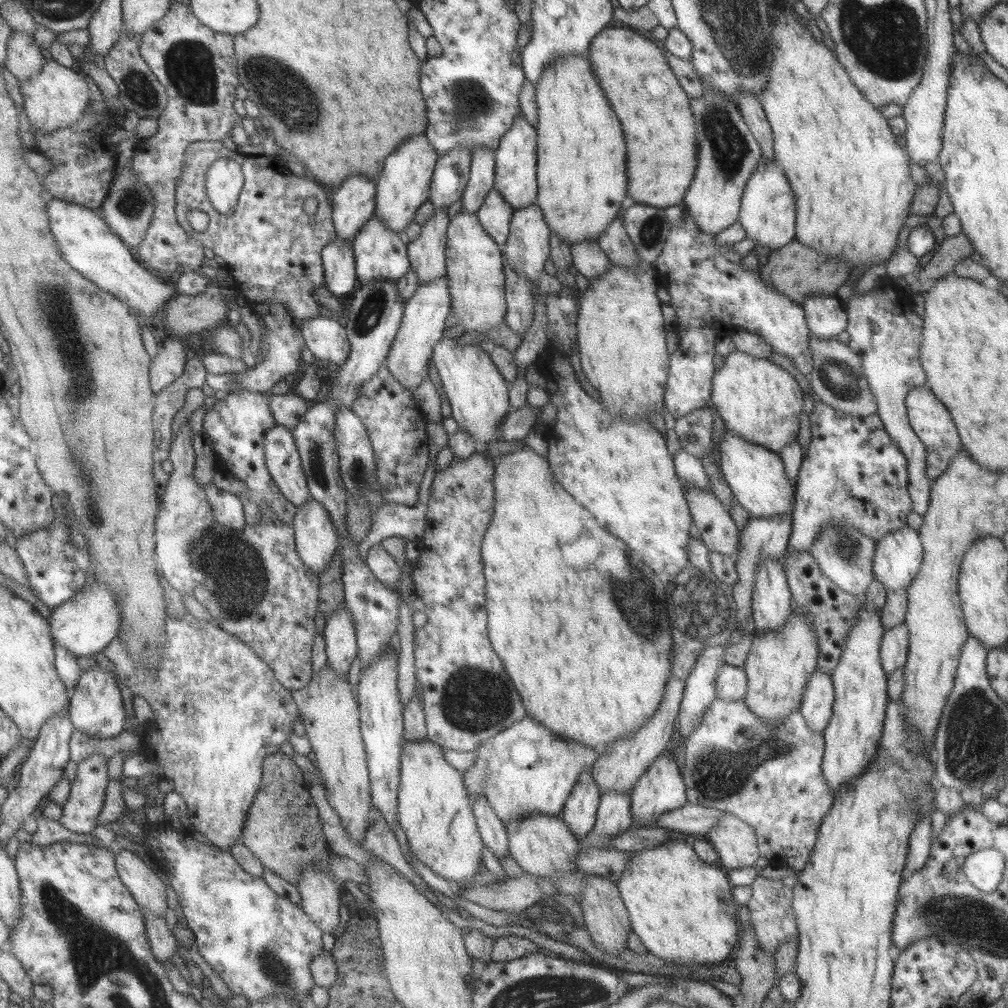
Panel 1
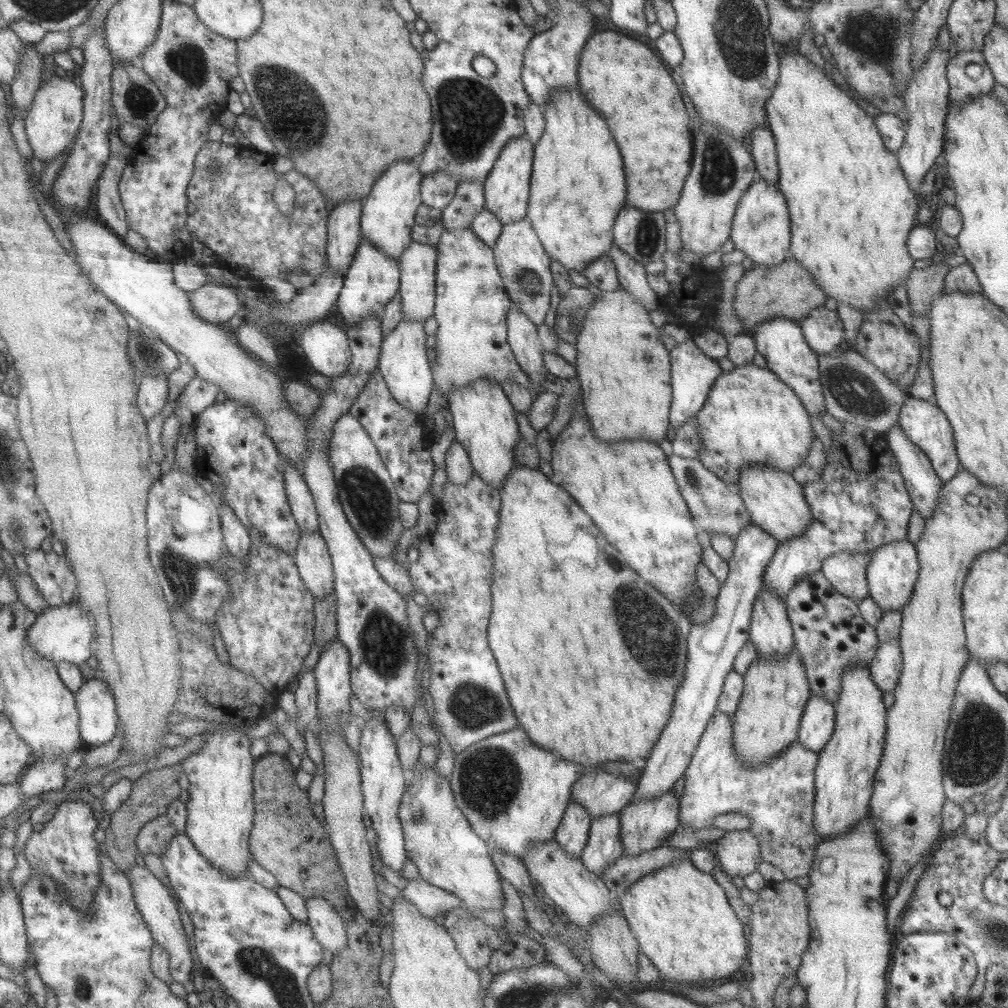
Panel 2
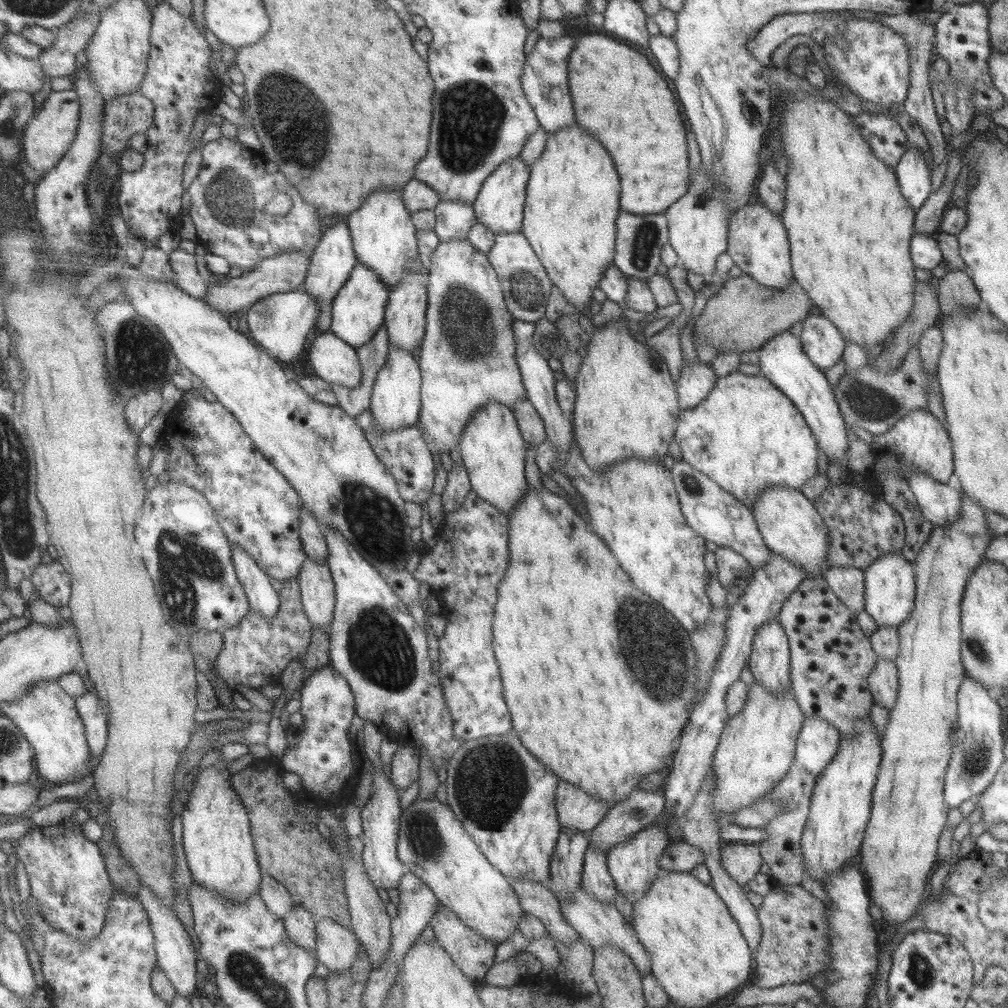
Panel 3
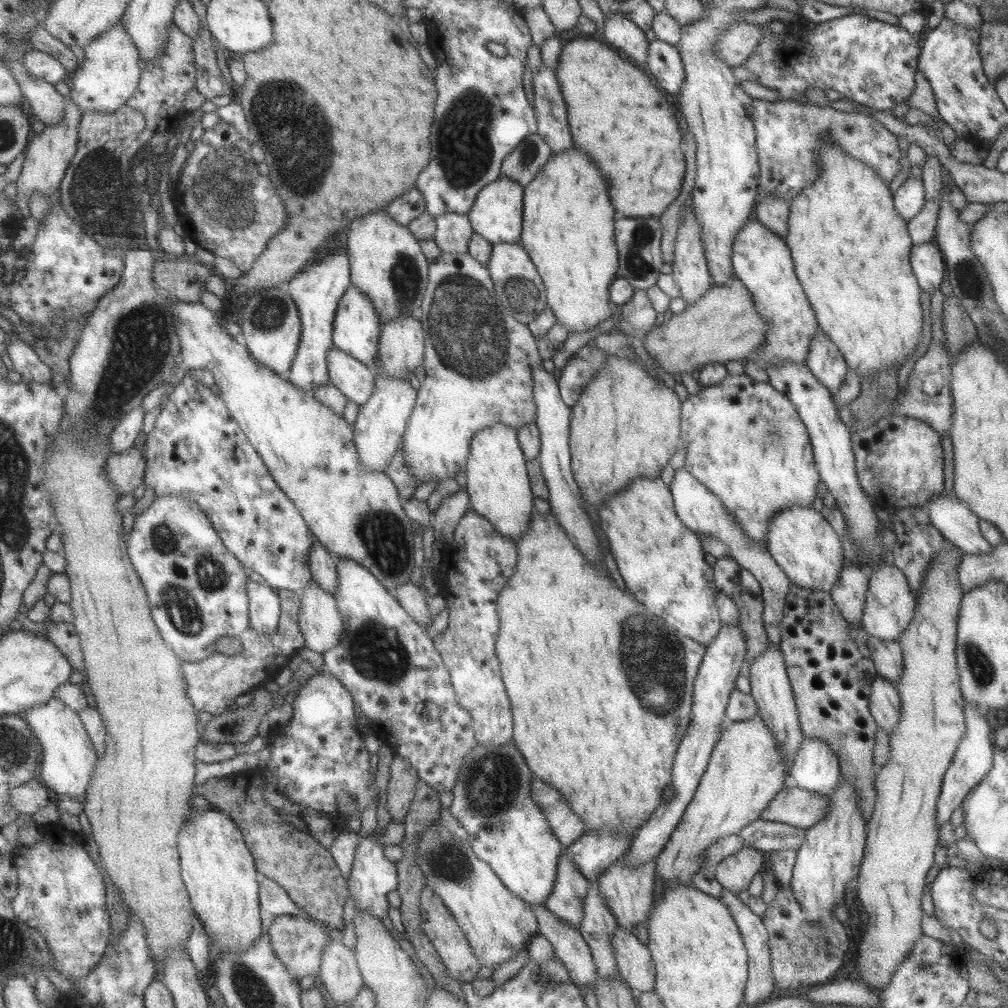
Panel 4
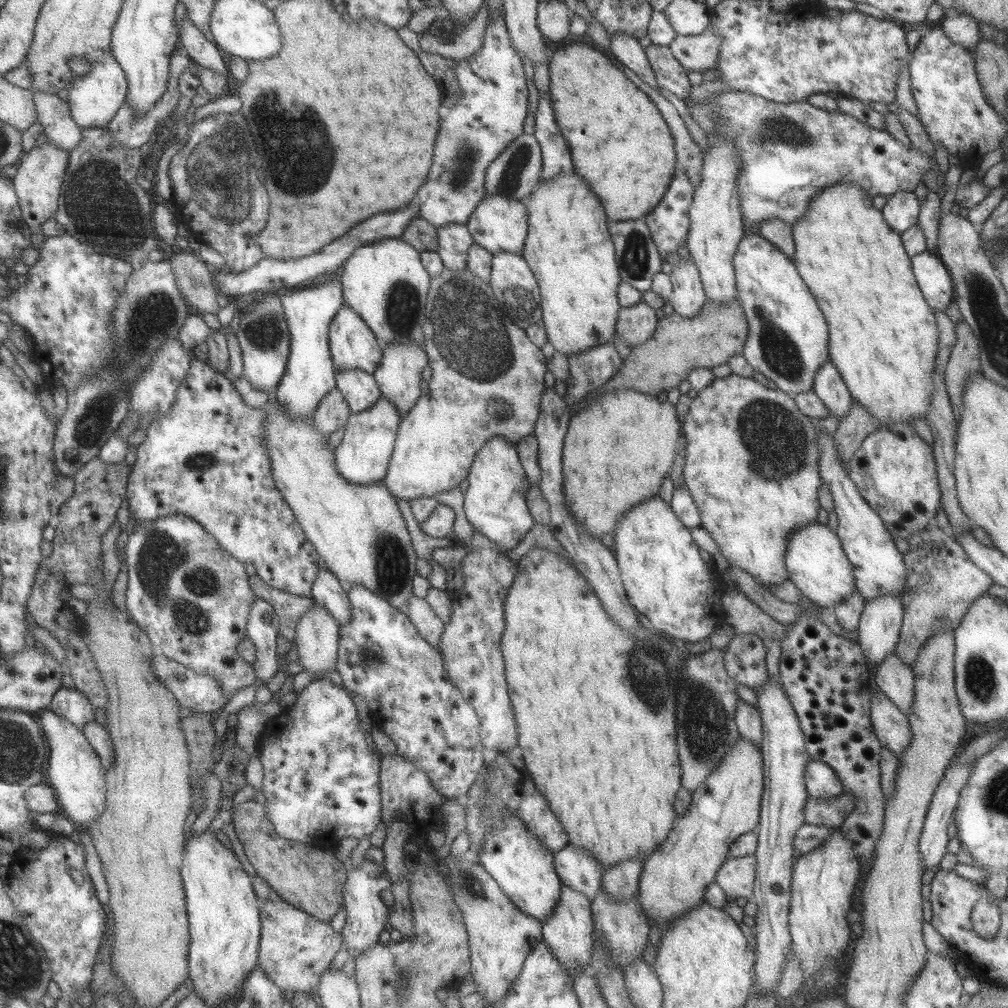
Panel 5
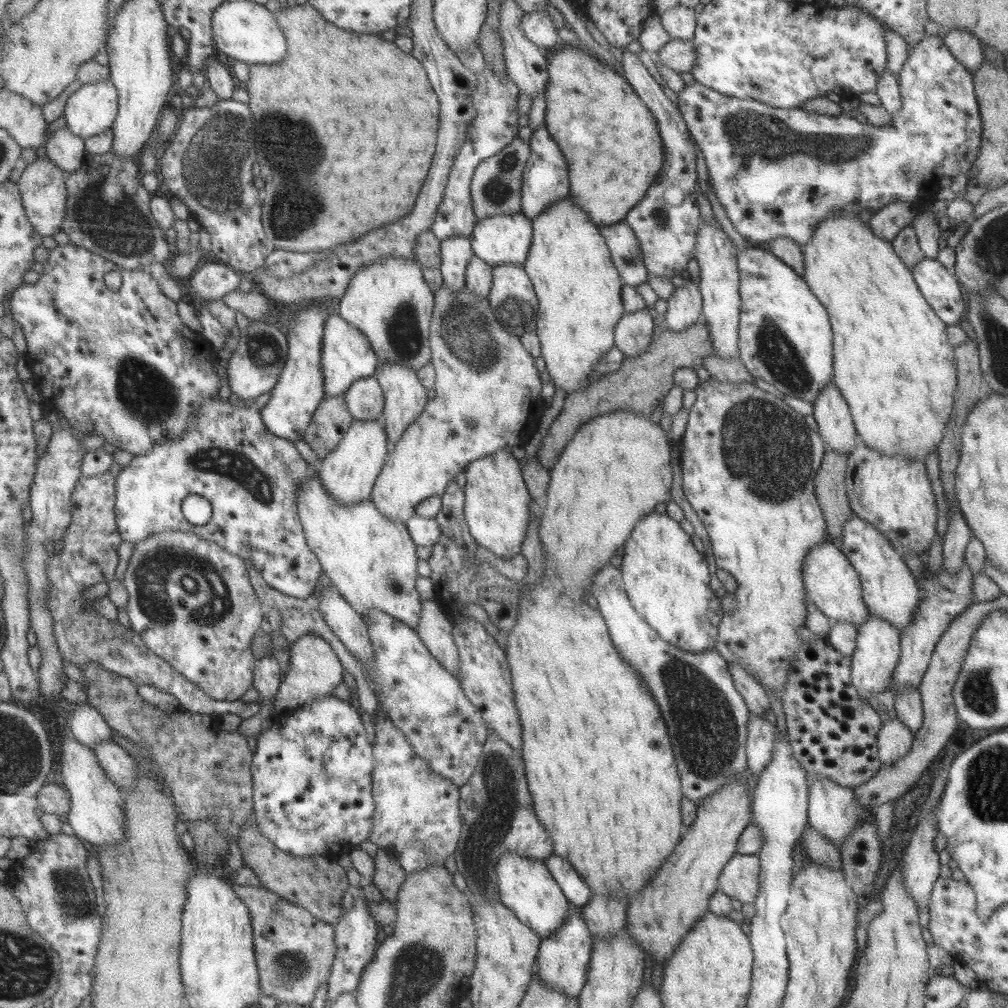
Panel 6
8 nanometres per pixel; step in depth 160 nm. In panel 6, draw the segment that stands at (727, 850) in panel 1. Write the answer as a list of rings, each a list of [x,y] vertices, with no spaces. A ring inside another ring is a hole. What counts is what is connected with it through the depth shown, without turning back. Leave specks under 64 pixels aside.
[[[735,853],[718,876],[718,890],[750,908],[758,893],[759,857]]]

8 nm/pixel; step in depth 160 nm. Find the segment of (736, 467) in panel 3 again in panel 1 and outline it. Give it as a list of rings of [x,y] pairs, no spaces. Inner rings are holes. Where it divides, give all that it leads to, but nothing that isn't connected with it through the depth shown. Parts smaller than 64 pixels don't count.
[[[740,350],[725,356],[725,361],[712,376],[710,400],[724,422],[724,430],[775,455],[798,434],[803,406],[801,396],[797,382],[786,370],[767,358],[753,358]]]

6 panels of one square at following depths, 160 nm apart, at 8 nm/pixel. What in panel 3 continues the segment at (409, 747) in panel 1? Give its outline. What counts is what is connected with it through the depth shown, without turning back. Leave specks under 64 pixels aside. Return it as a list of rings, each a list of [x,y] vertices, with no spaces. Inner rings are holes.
[[[435,796],[432,798],[416,798],[408,807],[402,810],[399,817],[398,839],[396,844],[396,857],[404,864],[405,871],[412,872],[431,889],[436,900],[459,917],[461,923],[475,931],[481,938],[493,943],[503,943],[518,928],[519,918],[523,914],[517,895],[513,890],[510,879],[503,876],[479,852],[477,845],[455,818],[452,810],[439,803]]]

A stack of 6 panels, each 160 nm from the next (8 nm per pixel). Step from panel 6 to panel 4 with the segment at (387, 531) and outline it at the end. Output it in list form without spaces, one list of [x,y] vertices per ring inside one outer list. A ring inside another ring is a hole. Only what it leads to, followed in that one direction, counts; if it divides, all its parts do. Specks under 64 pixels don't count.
[[[175,300],[172,301],[170,311],[179,339],[179,362],[188,370],[204,368],[211,371],[219,387],[217,395],[223,399],[227,413],[261,457],[277,487],[299,511],[314,540],[326,548],[327,552],[337,557],[344,556],[362,566],[387,592],[410,581],[411,570],[414,568],[414,532],[410,527],[411,522],[402,510],[402,501],[391,479],[387,479],[381,471],[369,472],[361,467],[353,445],[351,425],[343,420],[341,414],[333,414],[326,406],[317,402],[311,392],[299,390],[283,377],[258,364],[250,357],[238,337],[228,335],[221,327],[219,315],[207,310],[200,302]]]

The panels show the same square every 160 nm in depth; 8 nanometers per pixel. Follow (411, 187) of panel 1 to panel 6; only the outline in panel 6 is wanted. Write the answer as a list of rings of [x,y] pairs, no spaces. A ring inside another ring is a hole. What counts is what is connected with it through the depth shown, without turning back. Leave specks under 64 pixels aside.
[[[392,254],[383,262],[374,262],[358,270],[339,299],[339,316],[363,333],[375,353],[378,367],[394,362],[417,372],[430,362],[428,328],[434,298],[423,282],[420,268],[415,259],[403,260]]]

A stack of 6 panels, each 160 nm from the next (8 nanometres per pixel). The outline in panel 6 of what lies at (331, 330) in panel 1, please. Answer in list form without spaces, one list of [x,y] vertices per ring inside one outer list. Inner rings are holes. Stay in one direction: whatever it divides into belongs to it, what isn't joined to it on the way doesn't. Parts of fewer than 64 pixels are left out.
[[[375,376],[354,380],[343,395],[347,410],[354,420],[369,422],[381,419],[384,394]]]

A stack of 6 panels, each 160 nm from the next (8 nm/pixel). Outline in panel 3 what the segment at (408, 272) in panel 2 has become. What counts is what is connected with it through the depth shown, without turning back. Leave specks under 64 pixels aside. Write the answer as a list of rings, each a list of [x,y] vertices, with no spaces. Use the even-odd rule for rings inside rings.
[[[410,272],[402,281],[390,289],[384,308],[383,324],[387,333],[387,342],[390,348],[401,348],[413,352],[413,348],[420,346],[424,337],[426,311],[426,272]]]

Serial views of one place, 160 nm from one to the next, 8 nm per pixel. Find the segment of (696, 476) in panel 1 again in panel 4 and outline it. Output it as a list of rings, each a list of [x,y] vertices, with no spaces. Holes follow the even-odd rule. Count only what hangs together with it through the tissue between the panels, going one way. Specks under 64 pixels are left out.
[[[684,468],[675,471],[669,489],[672,494],[674,512],[679,520],[698,534],[702,533],[719,538],[723,544],[728,546],[729,556],[757,580],[762,590],[762,625],[768,644],[779,646],[780,622],[785,606],[785,595],[791,584],[787,576],[779,569],[779,565],[773,560],[767,549],[746,538],[740,526],[734,521],[735,517],[723,509],[723,505],[719,503],[715,494],[711,494],[710,490],[707,490],[697,479],[691,477],[691,474],[687,473]]]

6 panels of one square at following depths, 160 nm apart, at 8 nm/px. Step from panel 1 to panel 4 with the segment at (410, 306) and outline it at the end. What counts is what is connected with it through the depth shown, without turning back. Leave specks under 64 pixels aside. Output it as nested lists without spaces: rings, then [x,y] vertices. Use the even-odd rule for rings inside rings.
[[[386,376],[374,377],[371,396],[359,407],[355,422],[351,425],[355,453],[365,471],[382,472],[395,455],[416,399],[416,388],[414,381]]]

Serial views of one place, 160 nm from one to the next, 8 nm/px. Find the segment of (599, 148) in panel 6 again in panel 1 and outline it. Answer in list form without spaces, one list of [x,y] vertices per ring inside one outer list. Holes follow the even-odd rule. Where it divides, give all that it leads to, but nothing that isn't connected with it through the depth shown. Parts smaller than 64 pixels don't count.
[[[605,28],[591,40],[588,52],[585,54],[588,59],[588,67],[595,76],[597,84],[601,86],[609,106],[613,108],[623,136],[627,144],[627,186],[626,197],[621,203],[620,212],[614,218],[605,233],[599,236],[597,243],[600,249],[607,255],[610,264],[622,266],[623,269],[630,270],[638,266],[636,252],[622,223],[622,212],[628,206],[635,203],[654,206],[665,209],[667,206],[675,206],[682,202],[683,194],[690,185],[695,170],[695,156],[697,156],[697,146],[695,146],[695,126],[693,126],[693,116],[689,110],[689,98],[683,94],[679,88],[673,72],[669,70],[665,55],[659,50],[651,40],[646,40],[643,36],[635,34],[633,29],[625,28]]]

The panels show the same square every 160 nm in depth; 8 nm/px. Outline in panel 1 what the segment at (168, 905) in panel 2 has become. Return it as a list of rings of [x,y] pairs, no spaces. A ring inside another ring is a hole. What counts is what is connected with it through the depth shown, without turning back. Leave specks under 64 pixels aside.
[[[118,847],[114,850],[118,874],[135,902],[155,917],[164,919],[168,898],[163,881],[131,851]]]

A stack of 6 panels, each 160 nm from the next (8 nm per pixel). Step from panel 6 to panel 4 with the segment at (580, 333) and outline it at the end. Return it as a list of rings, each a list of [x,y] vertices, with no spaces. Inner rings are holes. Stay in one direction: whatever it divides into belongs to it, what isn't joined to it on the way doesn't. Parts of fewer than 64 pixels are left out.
[[[573,146],[558,154],[551,154],[533,180],[523,187],[519,243],[535,265],[544,284],[546,306],[569,335],[595,328],[612,313],[609,309],[608,288],[618,272],[618,250],[614,243],[615,217],[617,214],[609,204],[605,182],[599,170],[595,170],[595,166],[591,166],[583,153],[577,152]]]

